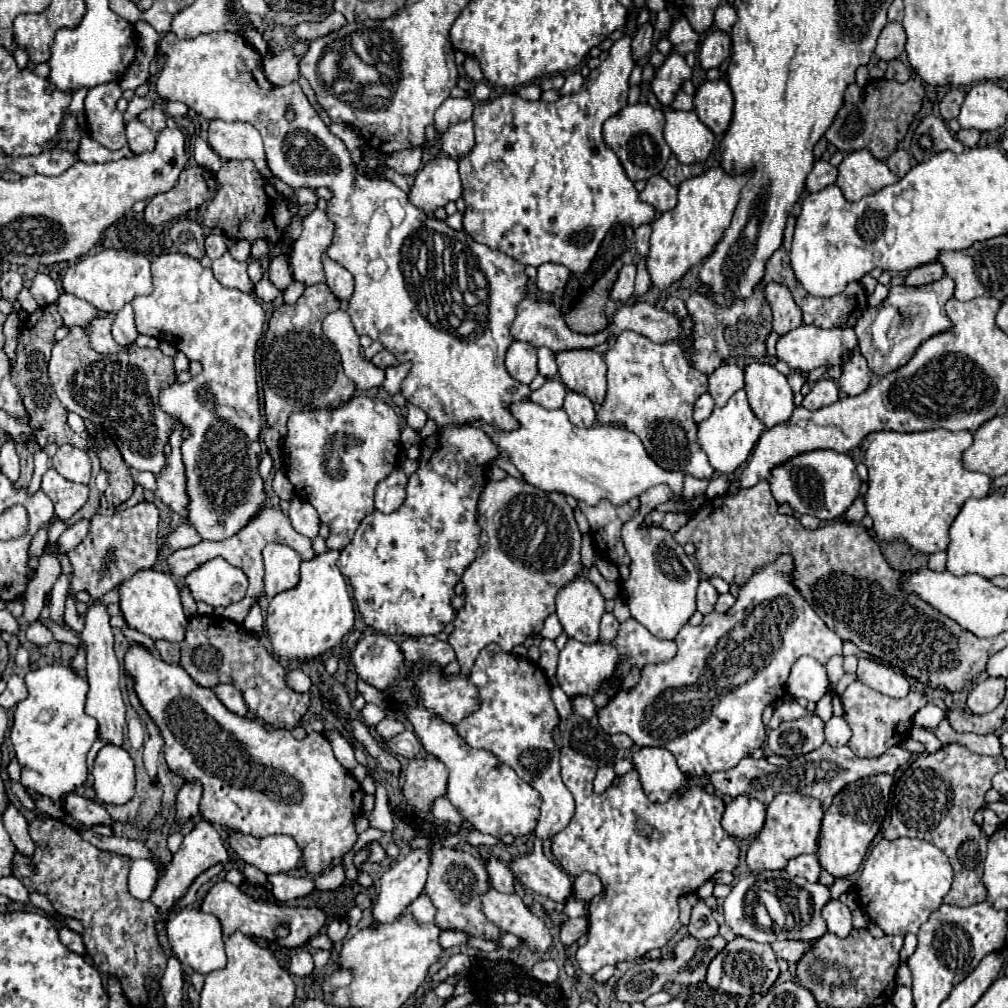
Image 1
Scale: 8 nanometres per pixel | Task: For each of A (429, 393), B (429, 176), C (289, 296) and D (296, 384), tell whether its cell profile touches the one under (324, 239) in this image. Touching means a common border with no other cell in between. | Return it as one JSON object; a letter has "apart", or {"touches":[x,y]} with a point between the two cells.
{"A":{"touches":[333,231]},"B":"apart","C":{"touches":[300,281]},"D":{"touches":[314,284]}}

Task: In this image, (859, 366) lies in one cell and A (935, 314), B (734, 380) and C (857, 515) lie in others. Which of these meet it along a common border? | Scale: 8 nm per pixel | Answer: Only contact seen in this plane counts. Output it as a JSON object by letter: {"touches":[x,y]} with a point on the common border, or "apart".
{"A":{"touches":[866,361]},"B":"apart","C":"apart"}

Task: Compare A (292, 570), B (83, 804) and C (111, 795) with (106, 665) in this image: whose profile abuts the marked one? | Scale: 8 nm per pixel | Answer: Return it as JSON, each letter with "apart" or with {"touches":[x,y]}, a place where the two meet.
{"A":"apart","B":"apart","C":{"touches":[115,744]}}

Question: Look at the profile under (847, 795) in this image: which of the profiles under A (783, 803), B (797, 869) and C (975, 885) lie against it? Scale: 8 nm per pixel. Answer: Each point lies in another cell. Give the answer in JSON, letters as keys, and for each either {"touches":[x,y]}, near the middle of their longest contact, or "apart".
{"A":{"touches":[820,830]},"B":{"touches":[819,861]},"C":{"touches":[890,795]}}

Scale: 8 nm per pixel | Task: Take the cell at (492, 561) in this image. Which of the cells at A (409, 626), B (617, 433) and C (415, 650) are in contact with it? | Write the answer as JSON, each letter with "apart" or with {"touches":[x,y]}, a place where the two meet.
{"A":{"touches":[478,534]},"B":{"touches":[543,489]},"C":{"touches":[452,649]}}

